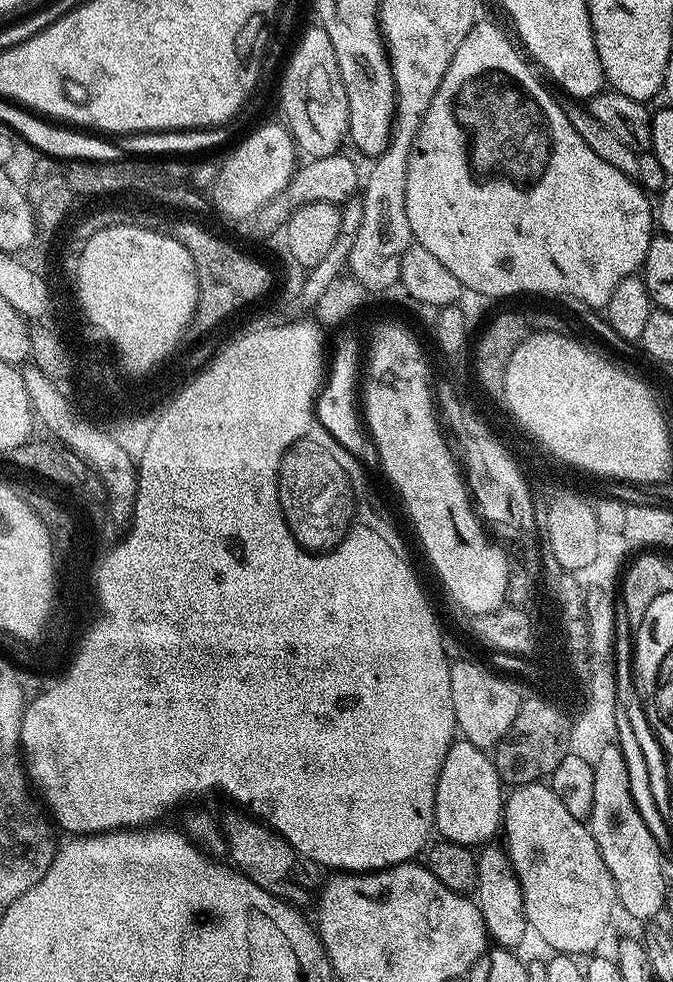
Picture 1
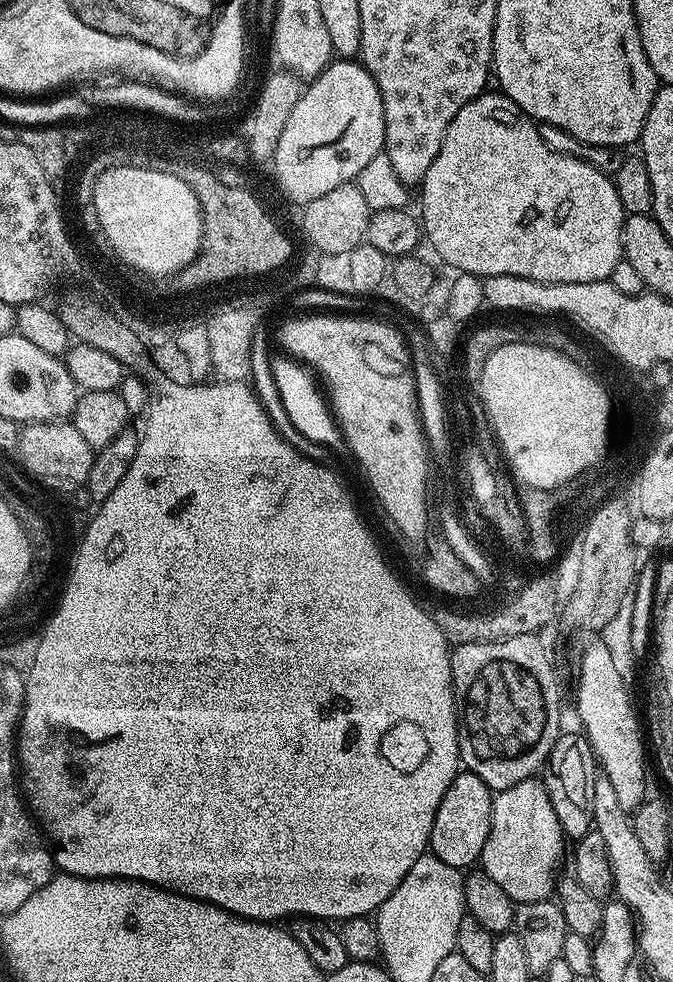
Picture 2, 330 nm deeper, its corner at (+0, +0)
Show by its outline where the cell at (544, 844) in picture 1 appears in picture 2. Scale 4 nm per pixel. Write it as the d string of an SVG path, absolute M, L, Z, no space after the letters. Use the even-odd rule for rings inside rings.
M533 778L531 780L523 780L518 782L518 786L510 786L506 790L495 793L492 797L492 813L490 814L490 834L486 838L486 846L482 850L478 864L482 869L482 872L488 875L498 882L500 886L505 890L509 898L515 901L516 904L525 904L526 902L538 902L539 900L549 899L557 891L558 875L556 876L556 871L560 868L560 859L565 859L566 848L564 852L564 844L566 845L566 837L562 826L558 822L558 814L554 814L554 806L550 804L550 794L544 788L543 783L539 779Z

